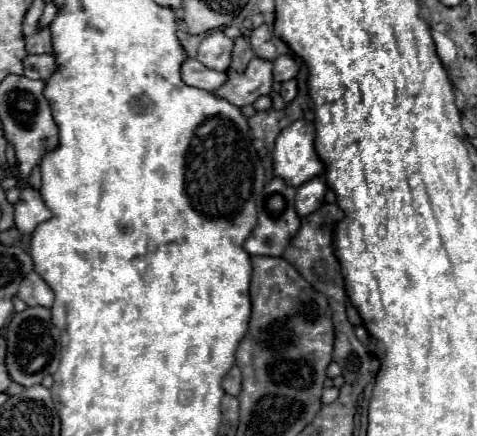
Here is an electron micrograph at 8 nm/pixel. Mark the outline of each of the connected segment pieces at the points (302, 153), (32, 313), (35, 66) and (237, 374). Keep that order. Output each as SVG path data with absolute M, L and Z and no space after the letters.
M295 121L277 137L273 151L273 173L283 177L287 185L299 187L325 173L325 163L315 153L313 135L313 123Z
M27 307L21 313L15 313L7 327L7 367L13 381L31 387L43 381L45 373L53 375L59 367L61 345L59 329L51 321L51 311L43 307Z
M27 55L23 59L23 65L27 67L25 75L31 79L43 79L45 81L55 71L53 55Z
M233 365L231 371L225 375L225 379L223 379L223 389L225 389L225 393L229 393L229 395L237 395L237 393L241 391L241 371L239 371L237 365Z

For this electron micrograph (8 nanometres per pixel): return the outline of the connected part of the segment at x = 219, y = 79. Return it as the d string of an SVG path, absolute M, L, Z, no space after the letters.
M187 59L181 67L181 77L187 85L205 89L205 91L217 91L227 81L227 71L213 71L207 69L197 59Z

